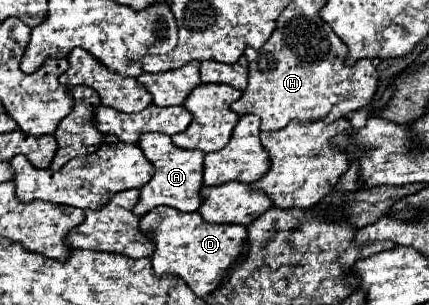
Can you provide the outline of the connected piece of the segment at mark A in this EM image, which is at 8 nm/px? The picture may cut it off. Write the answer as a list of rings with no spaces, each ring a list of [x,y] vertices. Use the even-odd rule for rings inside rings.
[[[150,132],[140,136],[138,146],[142,148],[144,156],[154,166],[154,176],[140,188],[140,200],[134,206],[134,214],[140,218],[156,206],[172,206],[182,212],[196,212],[200,206],[200,188],[202,188],[202,170],[204,170],[204,152],[200,150],[180,150],[172,144],[168,134]]]

